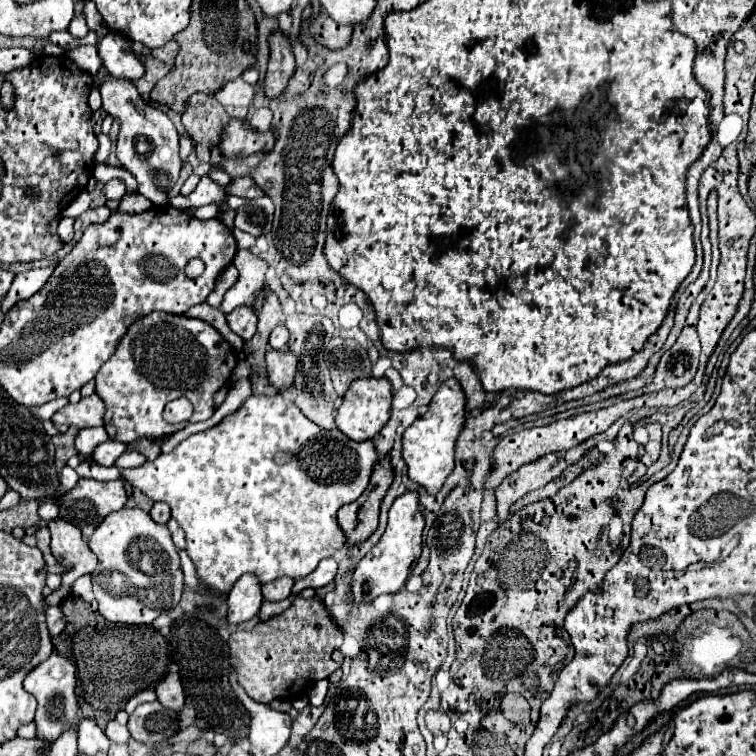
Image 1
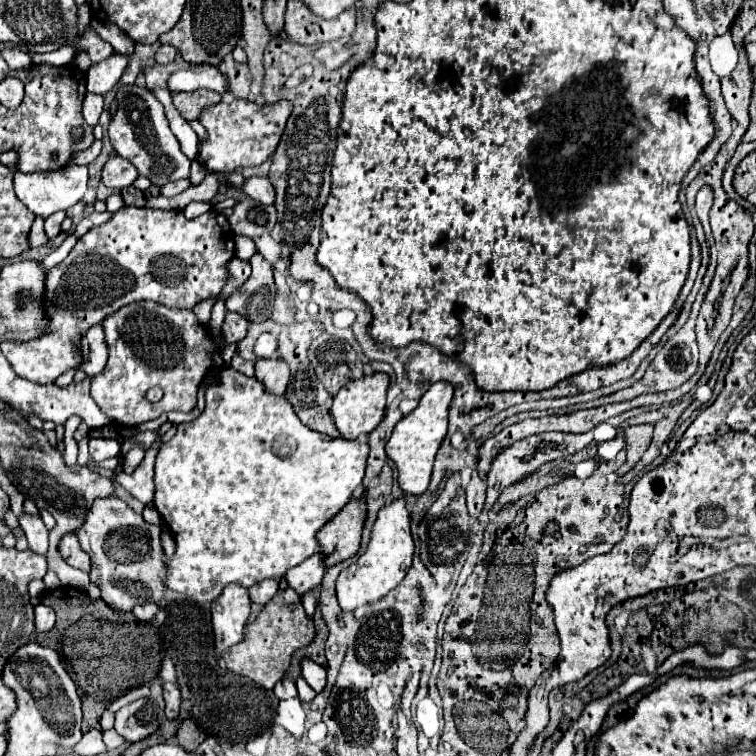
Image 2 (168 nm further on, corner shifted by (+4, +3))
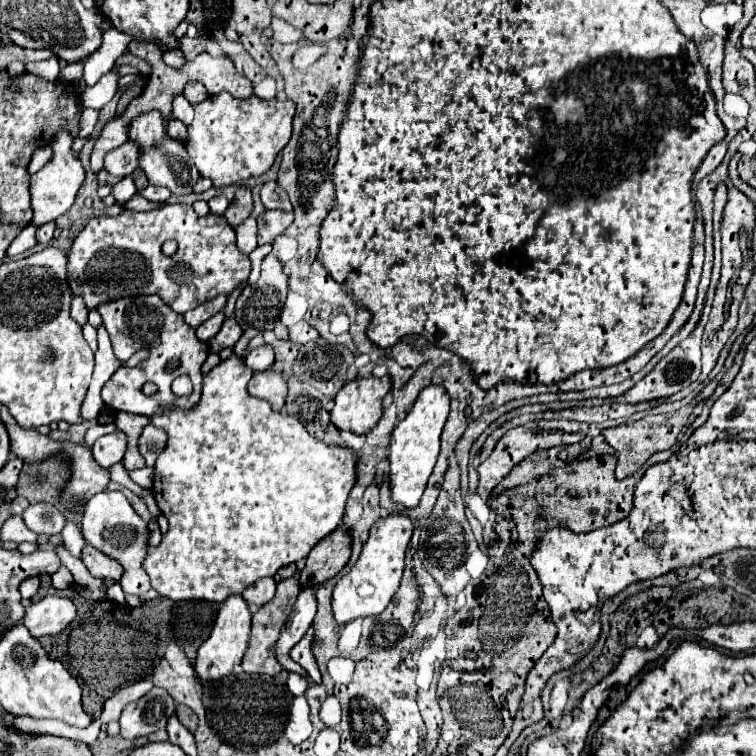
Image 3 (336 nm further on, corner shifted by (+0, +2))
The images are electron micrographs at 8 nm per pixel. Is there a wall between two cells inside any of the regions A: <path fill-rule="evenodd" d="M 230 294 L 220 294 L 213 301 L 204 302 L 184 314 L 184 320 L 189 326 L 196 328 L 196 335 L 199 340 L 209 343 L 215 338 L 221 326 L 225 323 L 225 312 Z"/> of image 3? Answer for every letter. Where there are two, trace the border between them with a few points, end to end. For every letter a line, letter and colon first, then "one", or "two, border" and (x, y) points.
A: two, border (222, 311), (220, 310), (206, 319), (196, 329)

